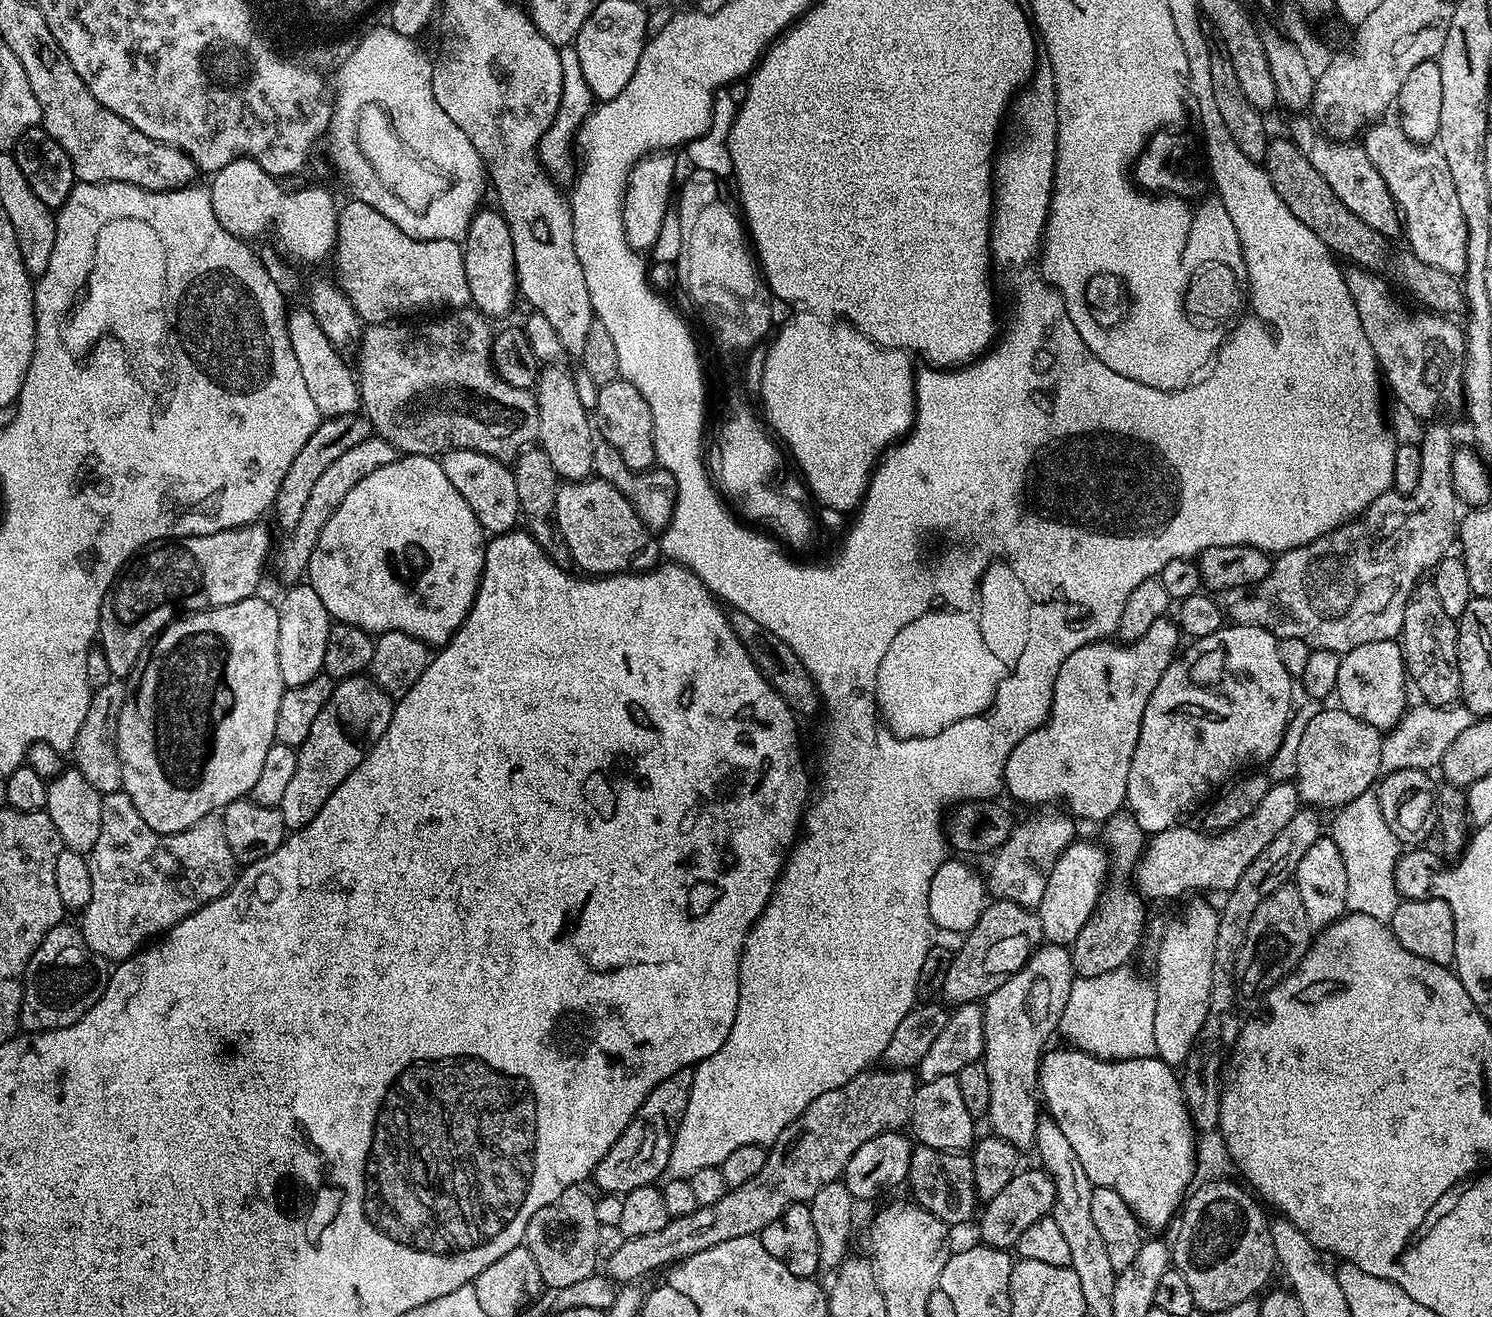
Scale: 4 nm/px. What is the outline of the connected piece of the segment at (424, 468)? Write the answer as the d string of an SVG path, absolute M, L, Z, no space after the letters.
M404 454L394 462L390 462L390 466L382 466L382 470L374 470L374 474L366 474L366 478L362 478L362 482L358 482L358 486L354 486L354 490L350 490L346 498L342 498L342 506L338 506L330 522L326 522L318 538L318 546L314 546L314 554L310 554L306 580L311 584L314 594L322 598L322 606L326 606L328 615L333 621L353 624L373 634L405 632L429 646L443 646L463 626L468 611L472 608L476 592L480 589L480 575L484 572L485 547L486 533L483 526L478 522L474 510L466 506L466 498L462 498L462 494L458 494L458 490L450 486L450 478L446 478L439 459Z

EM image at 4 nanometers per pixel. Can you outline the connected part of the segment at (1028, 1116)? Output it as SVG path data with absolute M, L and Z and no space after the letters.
M1045 943L1043 946L1037 947L1036 951L1029 956L1028 961L1020 967L1015 974L1006 982L1002 982L1002 986L998 986L998 990L994 990L990 995L984 997L982 1001L982 1011L984 1014L984 1054L982 1063L986 1066L986 1074L990 1077L990 1106L988 1107L988 1114L986 1117L987 1123L992 1123L991 1131L995 1135L1002 1137L1006 1142L1010 1142L1017 1150L1024 1150L1024 1148L1031 1149L1036 1143L1036 1122L1038 1113L1036 1113L1036 1104L1038 1108L1038 1096L1034 1091L1034 1085L1038 1080L1038 1067L1040 1065L1040 1057L1045 1051L1048 1039L1059 1029L1060 1019L1066 1010L1066 998L1070 998L1070 990L1072 989L1072 982L1074 979L1074 969L1072 966L1071 951L1063 944Z

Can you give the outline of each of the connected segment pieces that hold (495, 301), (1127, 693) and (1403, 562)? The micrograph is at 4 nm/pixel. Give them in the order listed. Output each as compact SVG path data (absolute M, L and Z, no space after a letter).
M484 206L477 211L476 217L470 222L468 235L462 241L471 303L488 318L506 315L516 298L518 300L514 242L511 241L510 226L503 212L492 208Z
M1165 618L1156 620L1154 626L1150 626L1150 630L1146 630L1146 634L1137 640L1116 644L1097 642L1074 650L1074 654L1062 662L1056 675L1052 713L1048 715L1047 724L1037 732L1026 734L1026 738L1014 746L1006 762L1004 787L1007 795L1024 804L1044 804L1040 806L1052 806L1055 800L1061 800L1069 808L1065 809L1080 822L1103 822L1121 811L1128 799L1130 762L1134 758L1134 746L1138 746L1146 702L1150 702L1154 686L1158 686L1162 674L1177 655L1180 640L1182 633L1179 627Z
M1432 422L1427 425L1428 428L1424 432L1424 440L1420 444L1420 453L1422 454L1422 478L1420 479L1420 489L1413 496L1407 497L1402 502L1402 497L1395 490L1389 490L1384 495L1379 496L1369 508L1364 509L1362 515L1347 523L1340 528L1334 529L1330 534L1326 534L1322 538L1318 538L1314 542L1304 544L1300 548L1291 548L1288 552L1281 552L1275 557L1274 563L1271 565L1271 572L1263 581L1255 585L1253 596L1244 596L1241 600L1236 600L1232 604L1232 612L1230 608L1230 620L1233 624L1241 624L1242 626L1258 626L1259 628L1267 628L1273 636L1280 640L1286 638L1302 638L1302 642L1306 642L1312 649L1325 648L1331 652L1345 653L1352 652L1358 646L1369 644L1370 642L1378 642L1379 640L1396 640L1400 636L1400 627L1402 626L1402 618L1404 617L1404 607L1410 598L1410 594L1414 590L1414 586L1420 583L1425 574L1431 573L1436 565L1453 551L1454 545L1458 540L1458 512L1456 516L1456 506L1458 507L1458 499L1455 488L1452 485L1452 459L1457 449L1452 446L1452 432L1444 424L1436 424L1440 422Z

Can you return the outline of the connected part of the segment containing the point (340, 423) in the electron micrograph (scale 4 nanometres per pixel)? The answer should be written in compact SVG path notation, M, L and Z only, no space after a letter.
M351 412L345 416L329 416L321 419L316 425L314 434L306 438L306 446L302 446L294 462L290 462L290 470L286 470L286 478L282 478L282 486L278 490L274 505L277 522L285 530L298 526L298 520L302 518L302 510L310 499L310 490L314 482L318 482L318 477L330 467L330 462L334 462L334 458L338 458L341 454L346 454L346 450L358 446L358 442L366 442L366 438L372 435L374 435L372 423L363 414Z

